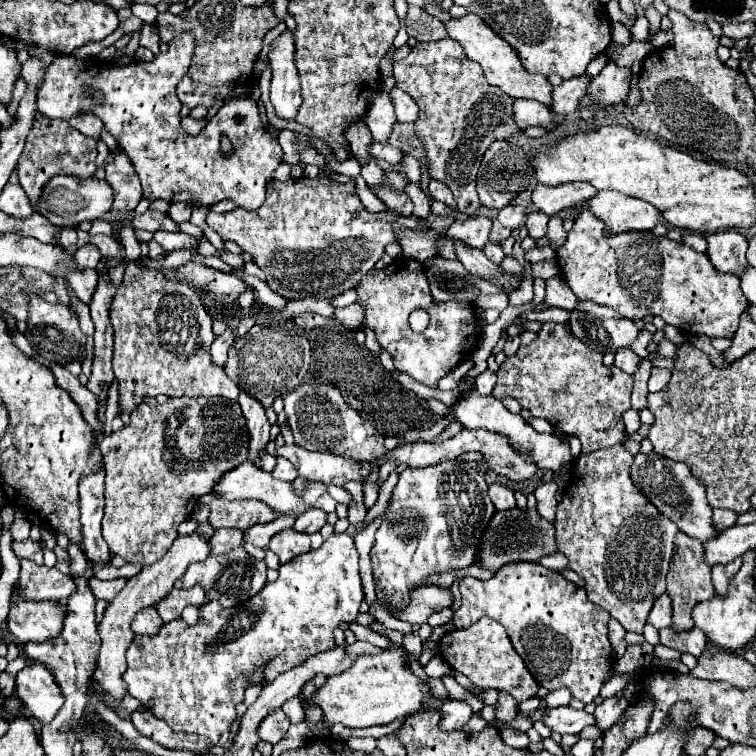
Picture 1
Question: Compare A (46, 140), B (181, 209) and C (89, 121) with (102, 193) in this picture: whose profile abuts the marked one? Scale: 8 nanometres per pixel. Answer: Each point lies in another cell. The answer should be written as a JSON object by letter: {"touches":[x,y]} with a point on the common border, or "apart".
{"A":{"touches":[61,174]},"B":"apart","C":"apart"}

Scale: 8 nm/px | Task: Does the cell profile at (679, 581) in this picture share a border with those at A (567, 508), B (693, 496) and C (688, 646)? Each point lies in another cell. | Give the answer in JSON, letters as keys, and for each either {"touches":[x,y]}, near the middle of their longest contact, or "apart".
{"A":{"touches":[671,559]},"B":{"touches":[691,536]},"C":{"touches":[681,631]}}

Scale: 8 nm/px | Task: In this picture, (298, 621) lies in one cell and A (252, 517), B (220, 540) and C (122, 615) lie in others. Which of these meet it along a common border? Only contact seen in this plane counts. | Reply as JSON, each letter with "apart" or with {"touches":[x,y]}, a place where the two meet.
{"A":"apart","B":"apart","C":{"touches":[127,665]}}

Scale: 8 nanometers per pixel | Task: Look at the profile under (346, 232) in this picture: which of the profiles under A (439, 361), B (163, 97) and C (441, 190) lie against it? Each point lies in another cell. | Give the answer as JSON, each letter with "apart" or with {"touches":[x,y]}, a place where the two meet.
{"A":{"touches":[363,276]},"B":{"touches":[262,201]},"C":"apart"}

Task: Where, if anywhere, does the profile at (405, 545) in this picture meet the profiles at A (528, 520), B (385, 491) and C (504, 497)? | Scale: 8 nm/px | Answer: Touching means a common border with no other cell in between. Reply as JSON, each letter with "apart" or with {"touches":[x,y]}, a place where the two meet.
{"A":{"touches":[481,537]},"B":{"touches":[390,495]},"C":{"touches":[491,498]}}

